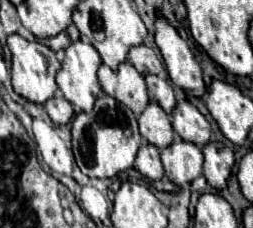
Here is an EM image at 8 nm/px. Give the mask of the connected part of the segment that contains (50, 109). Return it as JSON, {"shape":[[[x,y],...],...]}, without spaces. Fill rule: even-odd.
{"shape":[[[57,93],[55,97],[51,97],[43,107],[45,107],[47,115],[51,117],[51,121],[53,121],[57,127],[59,127],[59,125],[67,125],[67,123],[73,119],[73,115],[75,115],[73,105],[71,105],[61,93]]]}

